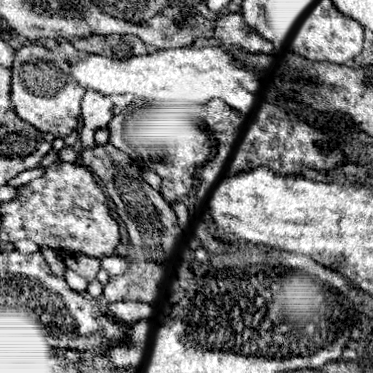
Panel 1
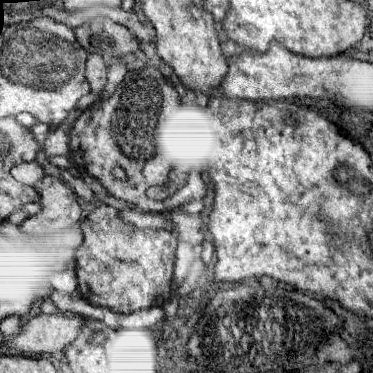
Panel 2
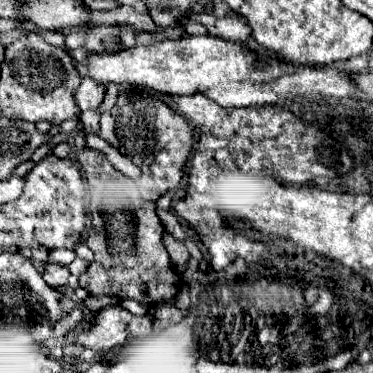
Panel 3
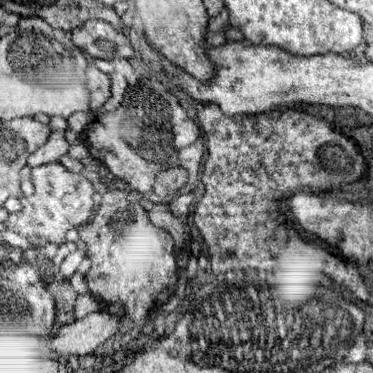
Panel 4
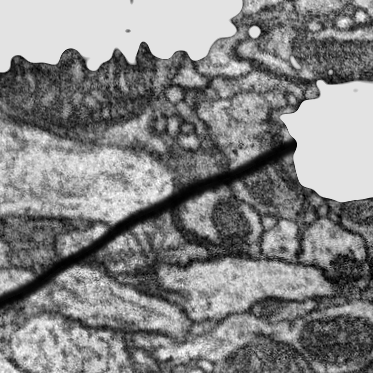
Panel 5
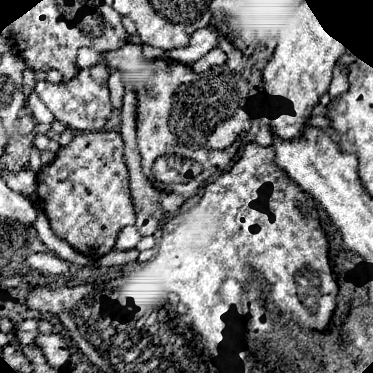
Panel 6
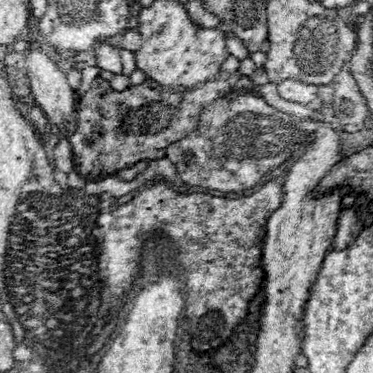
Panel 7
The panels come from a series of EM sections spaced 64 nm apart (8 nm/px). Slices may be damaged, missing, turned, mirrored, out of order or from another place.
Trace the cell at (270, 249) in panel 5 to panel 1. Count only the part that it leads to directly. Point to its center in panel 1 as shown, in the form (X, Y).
(97, 112)

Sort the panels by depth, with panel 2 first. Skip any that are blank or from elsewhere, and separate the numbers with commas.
2, 6, 4, 7, 3, 1, 5

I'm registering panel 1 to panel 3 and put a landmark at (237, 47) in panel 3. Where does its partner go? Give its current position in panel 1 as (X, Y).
(257, 60)

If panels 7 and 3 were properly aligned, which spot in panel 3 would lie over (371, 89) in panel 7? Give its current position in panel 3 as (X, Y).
(86, 16)

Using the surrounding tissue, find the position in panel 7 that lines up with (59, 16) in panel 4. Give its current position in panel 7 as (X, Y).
(363, 64)

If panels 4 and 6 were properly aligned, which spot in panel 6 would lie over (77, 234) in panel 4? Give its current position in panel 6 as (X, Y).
(69, 136)

